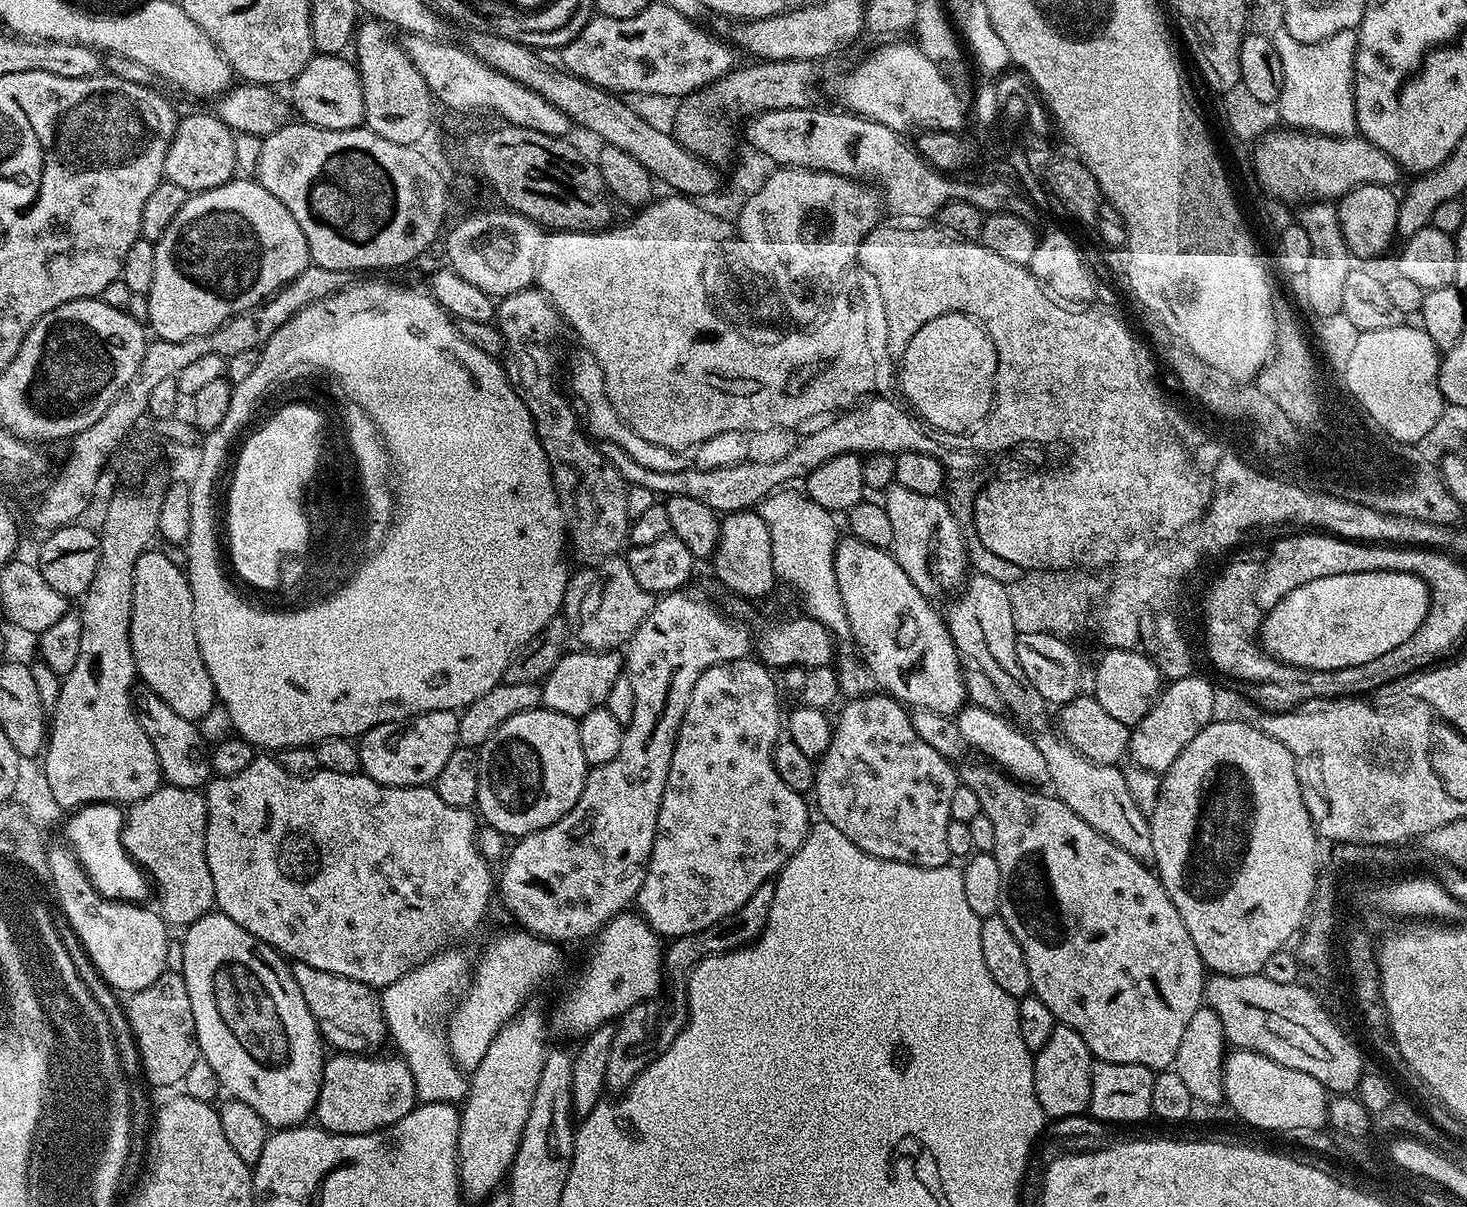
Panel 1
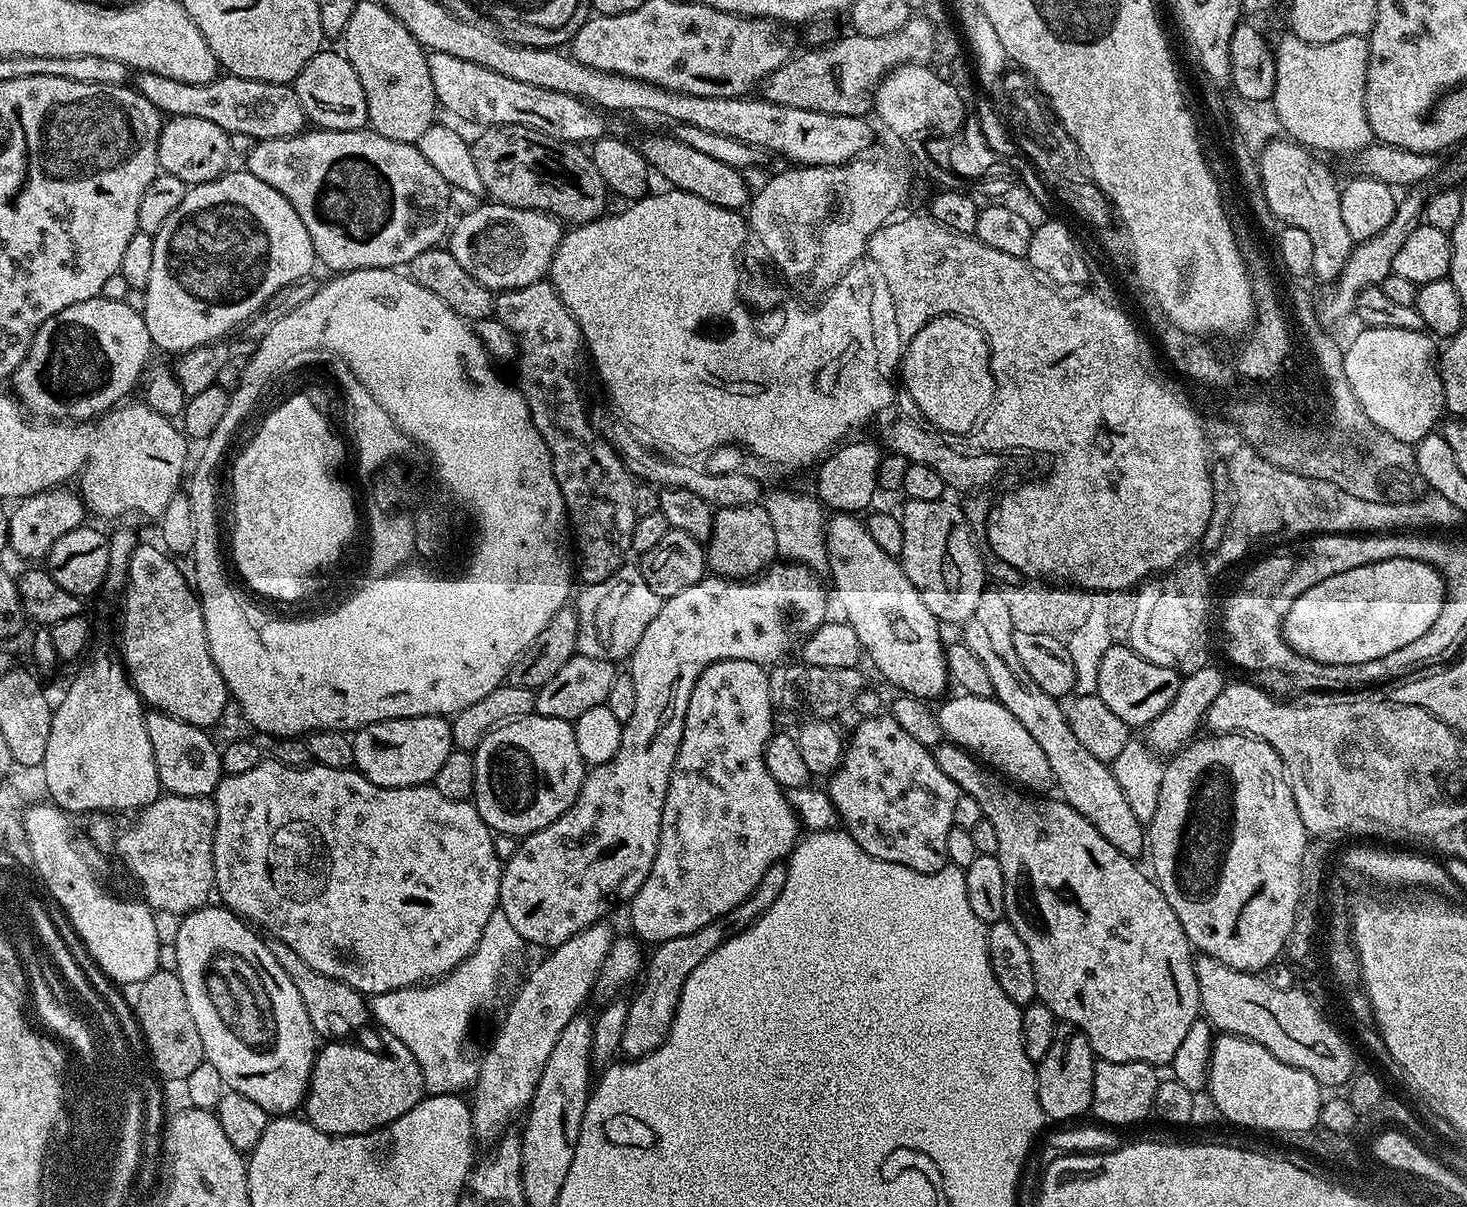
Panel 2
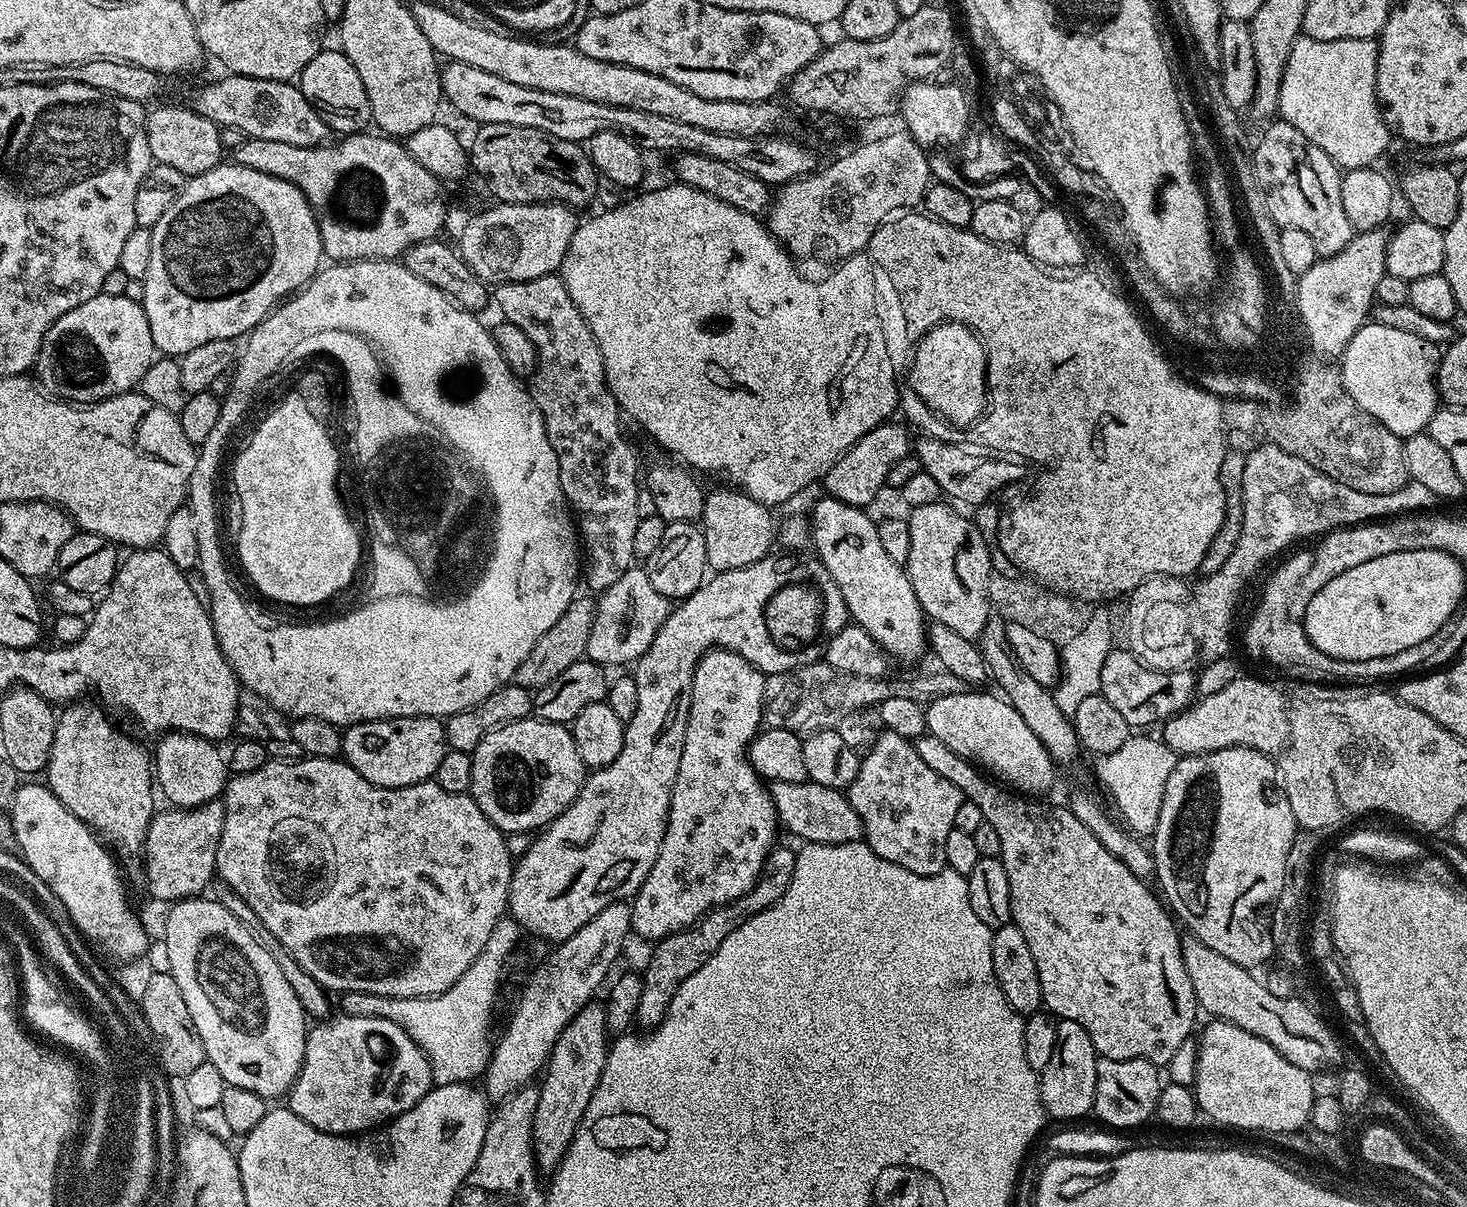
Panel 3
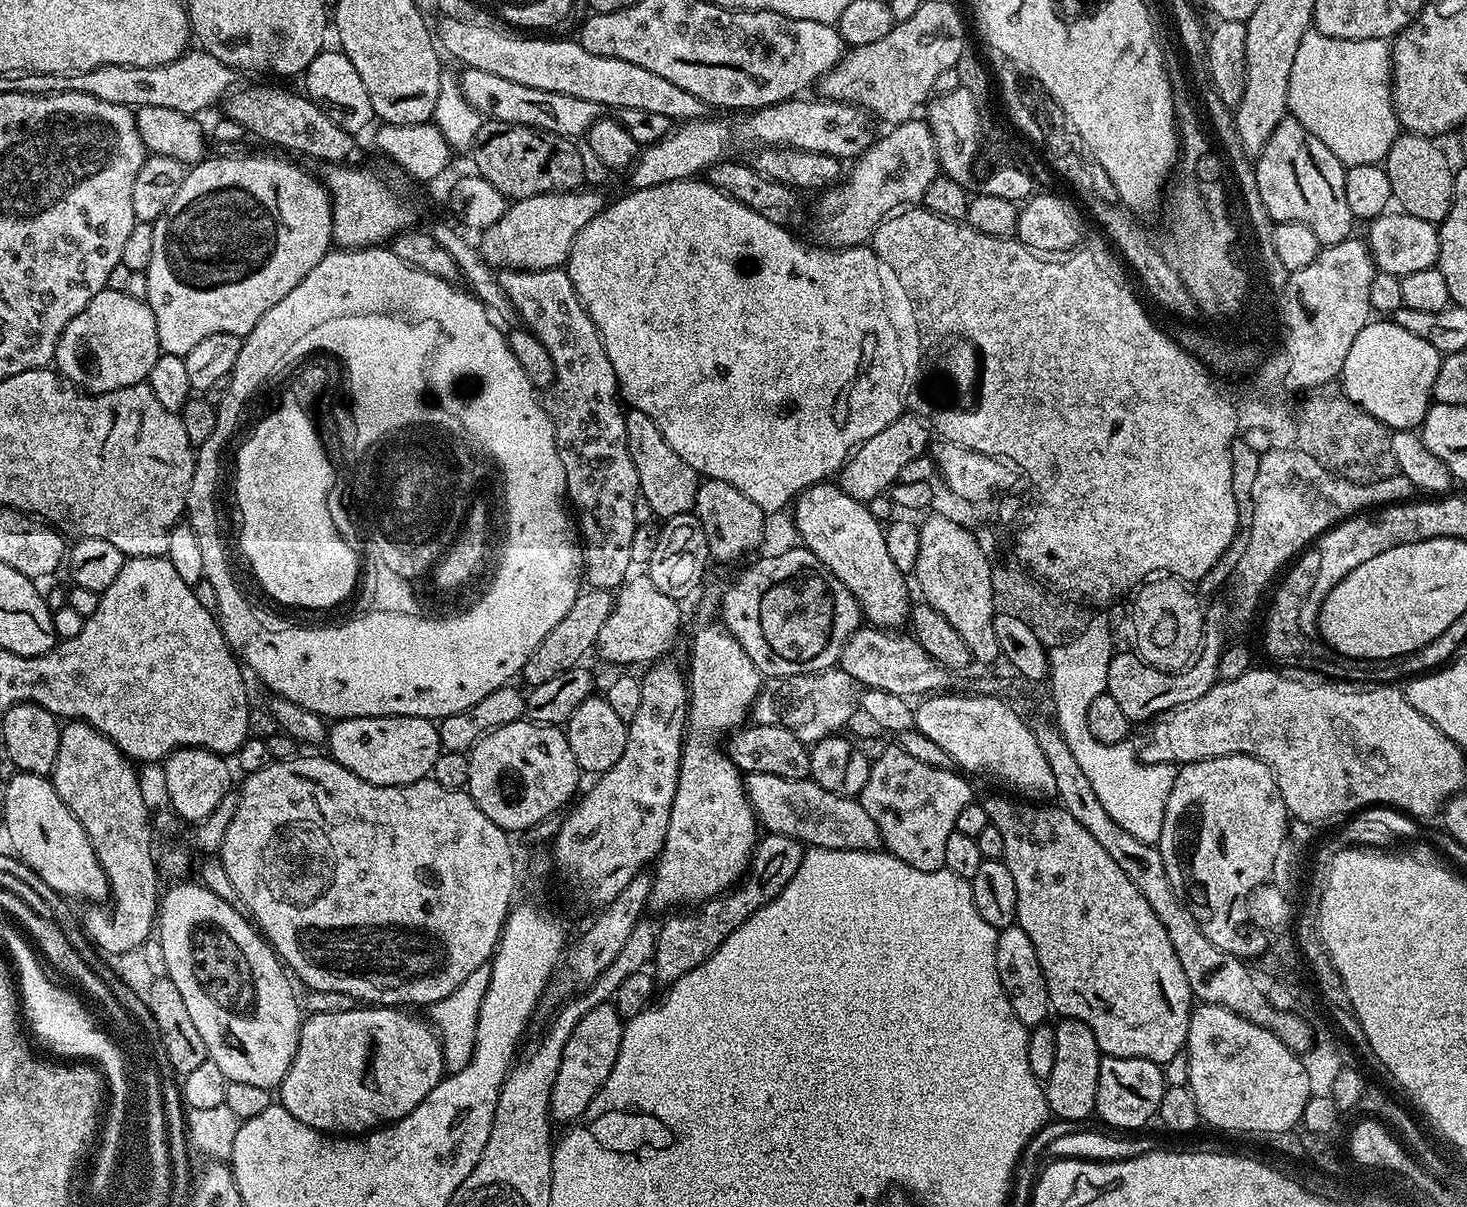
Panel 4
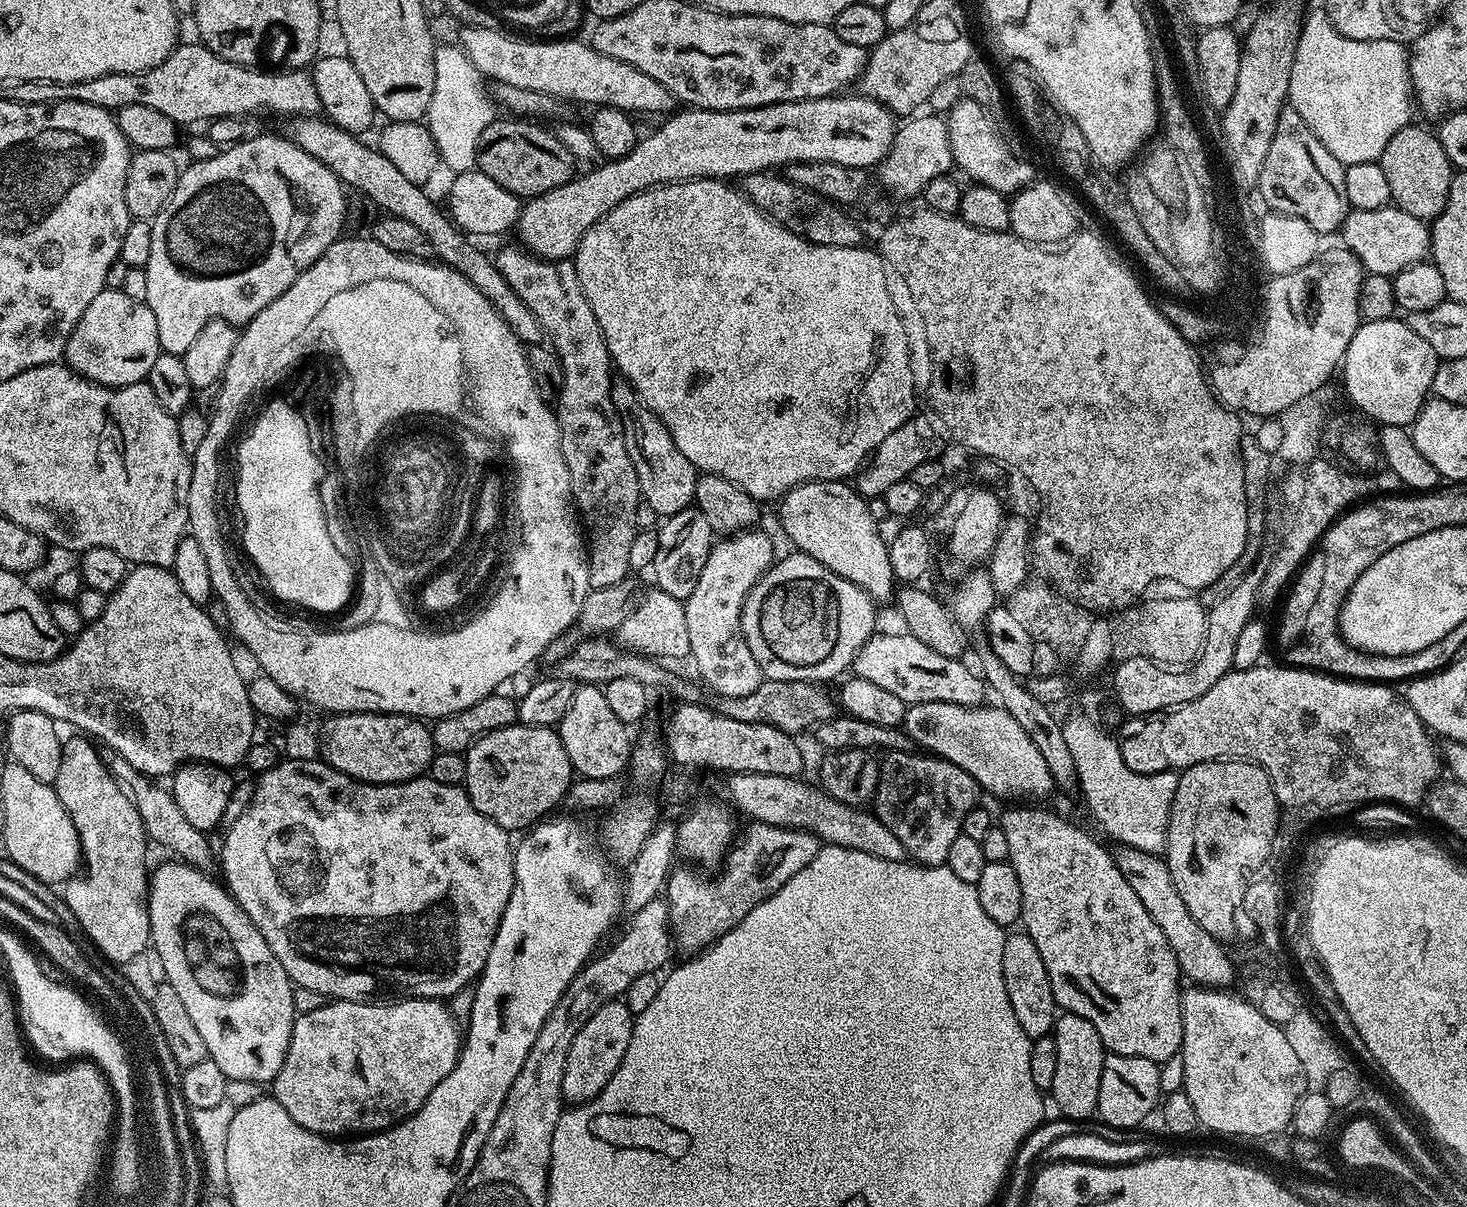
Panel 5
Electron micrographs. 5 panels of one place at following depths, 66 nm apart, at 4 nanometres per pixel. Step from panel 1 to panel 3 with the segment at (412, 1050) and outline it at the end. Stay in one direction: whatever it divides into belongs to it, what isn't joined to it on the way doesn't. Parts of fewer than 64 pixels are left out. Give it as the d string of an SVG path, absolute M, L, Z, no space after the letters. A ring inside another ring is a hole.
M505 914L490 942L478 954L478 958L446 990L437 996L419 996L418 998L394 998L393 996L375 996L369 992L346 992L339 997L339 1011L354 1016L381 1016L406 1030L414 1042L426 1054L432 1066L432 1083L436 1086L451 1084L472 1084L479 1081L482 1070L492 1061L494 1035L492 1036L492 1011L496 1008L496 995L500 992L500 979L504 976L504 967L508 964L508 955L516 948L522 937L522 929L517 920Z

